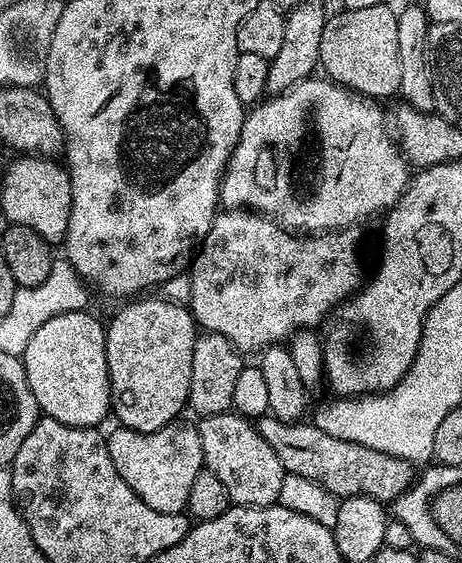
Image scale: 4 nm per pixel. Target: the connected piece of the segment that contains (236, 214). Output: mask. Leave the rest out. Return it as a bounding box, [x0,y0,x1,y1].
[189,210,365,353]

